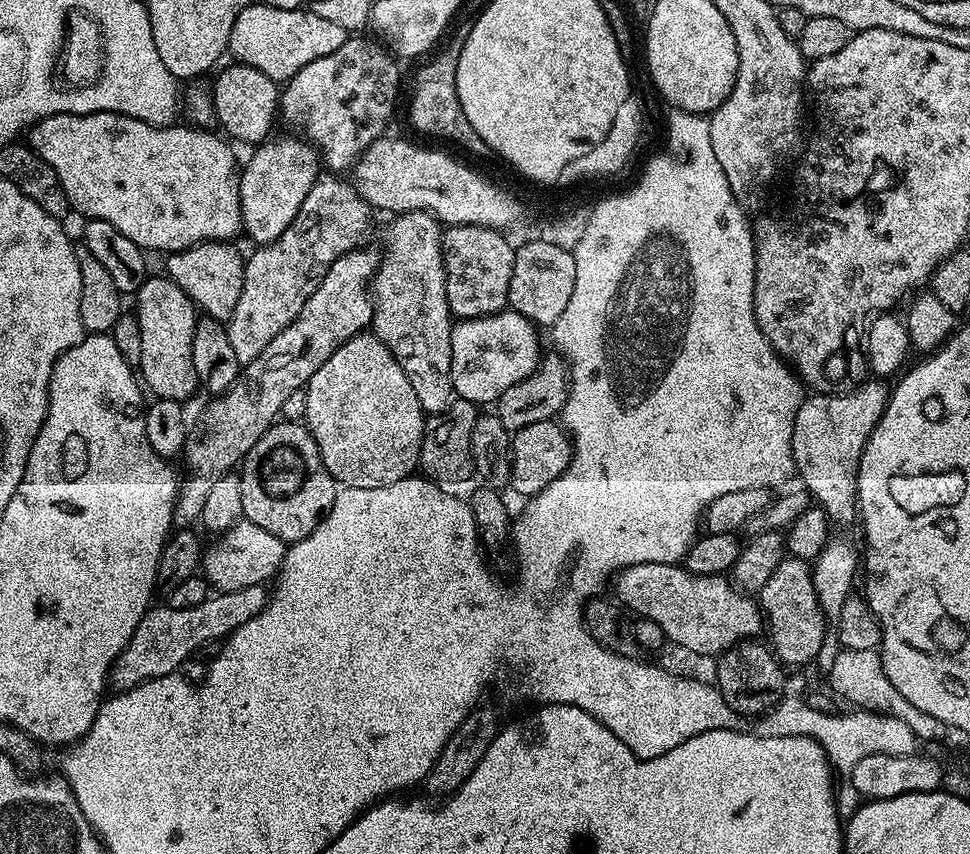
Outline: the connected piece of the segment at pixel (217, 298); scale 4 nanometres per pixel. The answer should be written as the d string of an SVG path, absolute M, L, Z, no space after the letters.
M206 240L195 244L193 248L183 248L167 257L166 275L173 280L192 299L193 304L205 317L226 322L238 306L238 297L242 294L244 281L245 253L235 248L235 243L222 240Z

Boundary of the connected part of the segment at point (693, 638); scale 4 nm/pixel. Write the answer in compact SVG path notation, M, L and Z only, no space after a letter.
M679 563L635 564L621 568L614 577L615 584L615 599L629 613L636 612L632 614L658 622L669 645L677 644L696 656L716 658L741 640L761 635L762 609L759 603L749 593L737 588L727 575L699 576Z

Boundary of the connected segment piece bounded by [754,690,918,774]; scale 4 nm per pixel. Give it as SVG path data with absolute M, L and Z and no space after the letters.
M788 690L775 708L755 721L754 731L758 736L810 736L822 746L833 769L844 774L852 773L854 766L858 766L858 762L862 762L862 758L867 756L910 756L917 751L918 741L914 730L910 730L910 726L906 726L902 718L894 718L881 712L847 711L810 710L803 695L799 696Z

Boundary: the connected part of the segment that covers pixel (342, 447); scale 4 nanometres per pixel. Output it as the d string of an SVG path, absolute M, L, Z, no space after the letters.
M371 331L350 338L314 374L302 392L304 398L303 423L320 451L326 470L337 485L346 488L377 488L390 486L417 471L424 437L426 413L410 386L410 378L394 358L394 354Z

